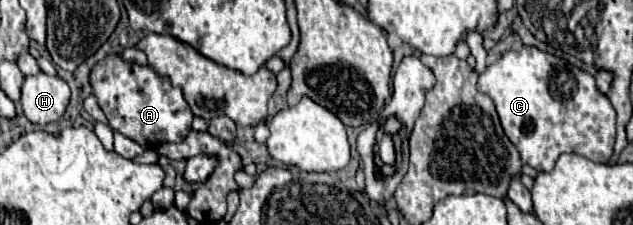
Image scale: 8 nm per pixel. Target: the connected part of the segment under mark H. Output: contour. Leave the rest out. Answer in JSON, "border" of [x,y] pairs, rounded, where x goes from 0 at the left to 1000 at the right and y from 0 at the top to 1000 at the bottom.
{"border":[[[43,338],[36,373],[33,471],[46,542],[71,560],[100,524],[109,462],[109,382],[93,338]]]}

